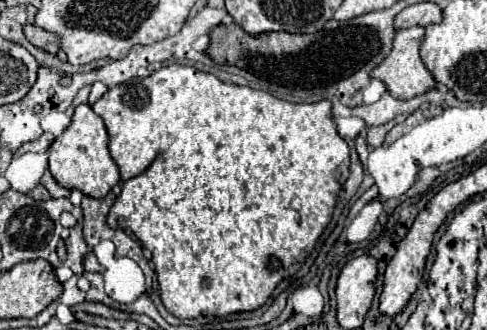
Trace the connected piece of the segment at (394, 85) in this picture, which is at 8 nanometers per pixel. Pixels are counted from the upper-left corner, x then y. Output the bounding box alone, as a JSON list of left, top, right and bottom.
[370,27,436,99]

